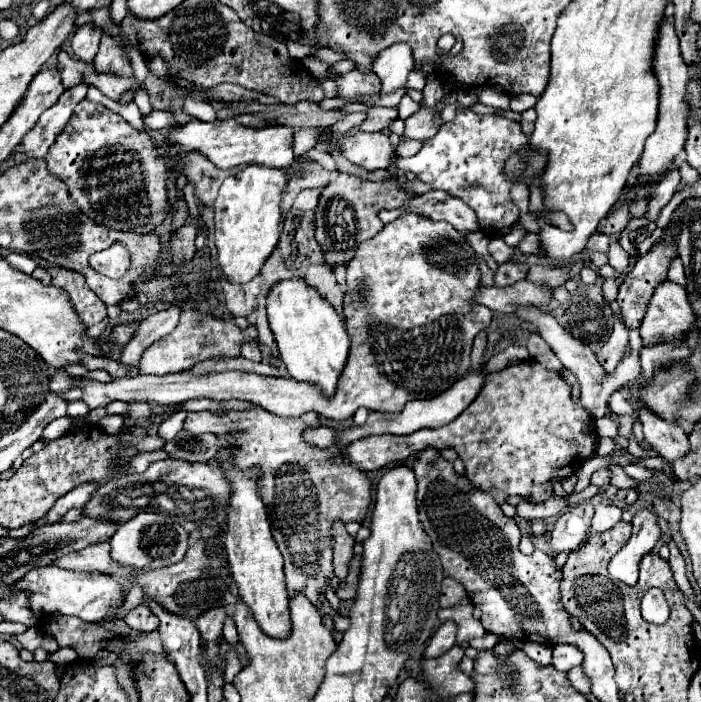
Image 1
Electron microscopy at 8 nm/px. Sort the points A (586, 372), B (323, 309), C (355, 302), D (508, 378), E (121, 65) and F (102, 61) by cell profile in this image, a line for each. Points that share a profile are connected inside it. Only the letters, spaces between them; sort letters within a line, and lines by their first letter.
A
B
C
D
E F

